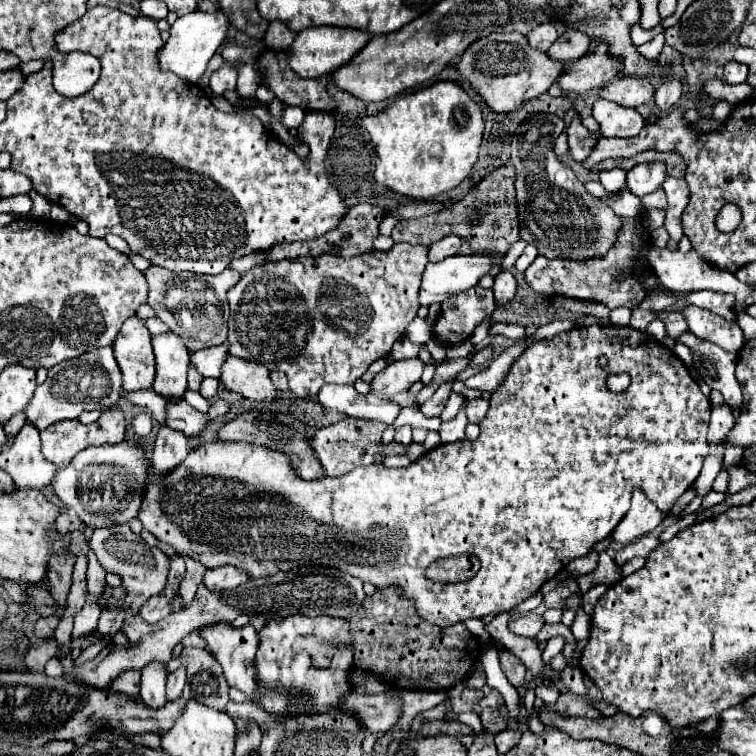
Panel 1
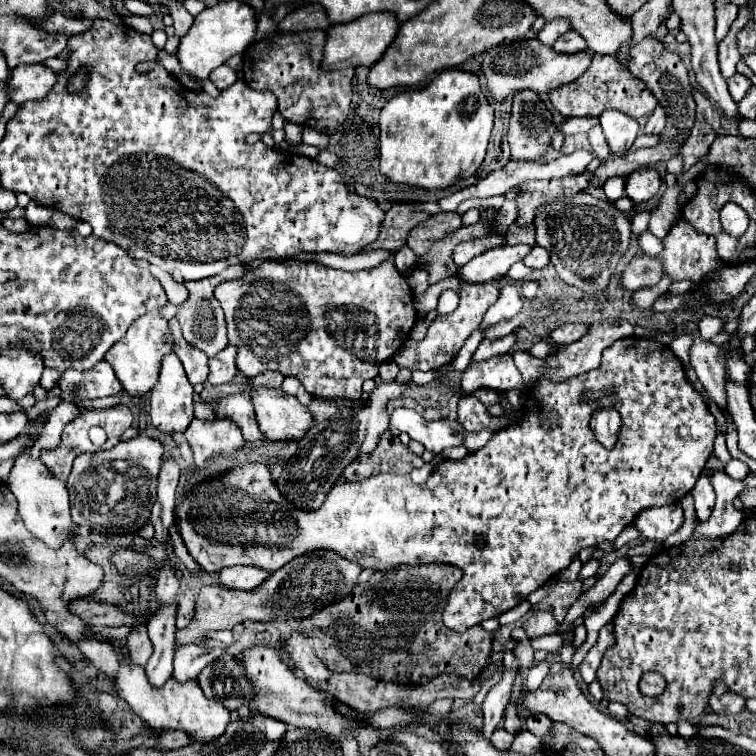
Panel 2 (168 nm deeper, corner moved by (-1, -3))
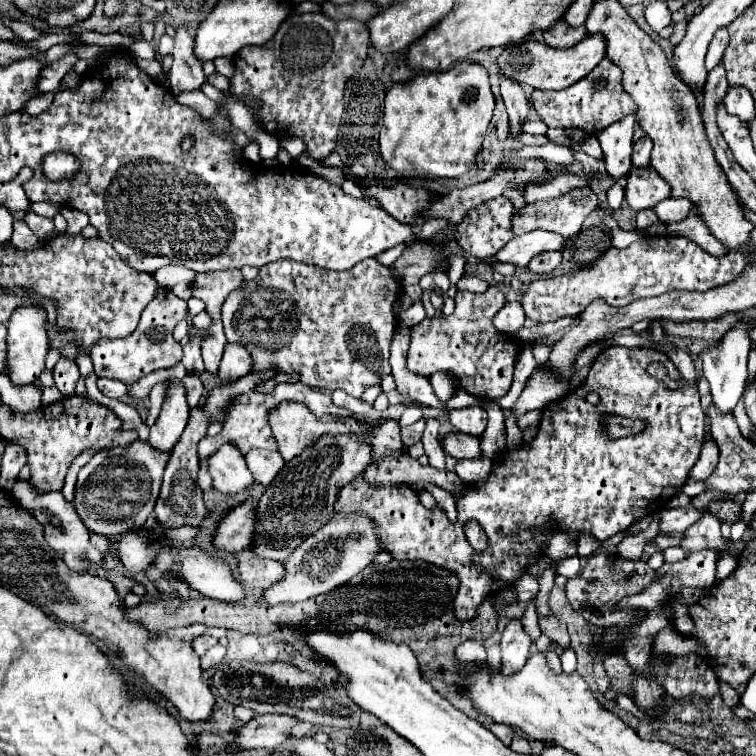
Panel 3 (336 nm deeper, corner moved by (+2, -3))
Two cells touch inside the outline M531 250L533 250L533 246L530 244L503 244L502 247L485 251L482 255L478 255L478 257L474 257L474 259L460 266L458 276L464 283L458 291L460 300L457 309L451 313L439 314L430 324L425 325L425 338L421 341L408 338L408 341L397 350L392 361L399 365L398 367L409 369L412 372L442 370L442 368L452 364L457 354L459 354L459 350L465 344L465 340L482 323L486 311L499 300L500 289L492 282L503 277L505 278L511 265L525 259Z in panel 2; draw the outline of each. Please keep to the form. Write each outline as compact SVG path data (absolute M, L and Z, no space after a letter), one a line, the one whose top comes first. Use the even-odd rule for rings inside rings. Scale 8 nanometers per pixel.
M503 244L502 247L485 251L460 266L459 278L464 283L487 283L505 278L514 263L522 261L533 250L530 244Z
M463 283L459 289L459 305L455 311L447 314L439 314L430 324L425 325L424 339L415 341L413 338L408 338L405 344L397 350L392 361L398 367L409 369L409 371L435 371L446 368L452 364L459 350L465 344L473 331L476 331L478 325L482 323L483 317L495 302L499 300L500 289L495 283Z

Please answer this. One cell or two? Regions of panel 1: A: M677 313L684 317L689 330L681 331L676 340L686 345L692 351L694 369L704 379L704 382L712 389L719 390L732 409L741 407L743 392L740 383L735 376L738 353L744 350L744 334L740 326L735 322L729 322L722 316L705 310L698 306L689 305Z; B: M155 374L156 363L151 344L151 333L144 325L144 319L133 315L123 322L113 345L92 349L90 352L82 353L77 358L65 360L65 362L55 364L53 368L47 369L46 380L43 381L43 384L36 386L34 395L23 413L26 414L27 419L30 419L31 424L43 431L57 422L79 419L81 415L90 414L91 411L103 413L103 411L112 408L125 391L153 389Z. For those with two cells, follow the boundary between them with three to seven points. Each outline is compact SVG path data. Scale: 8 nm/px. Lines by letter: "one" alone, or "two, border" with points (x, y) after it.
A: two, border (688, 331), (692, 331), (700, 338), (707, 339), (727, 351), (737, 354)
B: two, border (113, 345), (113, 355), (121, 373), (121, 385), (124, 391)

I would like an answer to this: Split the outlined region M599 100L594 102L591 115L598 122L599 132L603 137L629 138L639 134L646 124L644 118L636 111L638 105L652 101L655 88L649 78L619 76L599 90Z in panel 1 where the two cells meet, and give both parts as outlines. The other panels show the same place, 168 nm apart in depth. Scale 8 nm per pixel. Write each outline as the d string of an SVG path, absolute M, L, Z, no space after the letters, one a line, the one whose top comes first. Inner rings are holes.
M619 76L599 90L600 98L617 102L621 106L635 108L652 101L655 88L649 78Z
M599 98L592 106L591 115L598 122L603 137L629 138L639 134L646 124L635 108Z

